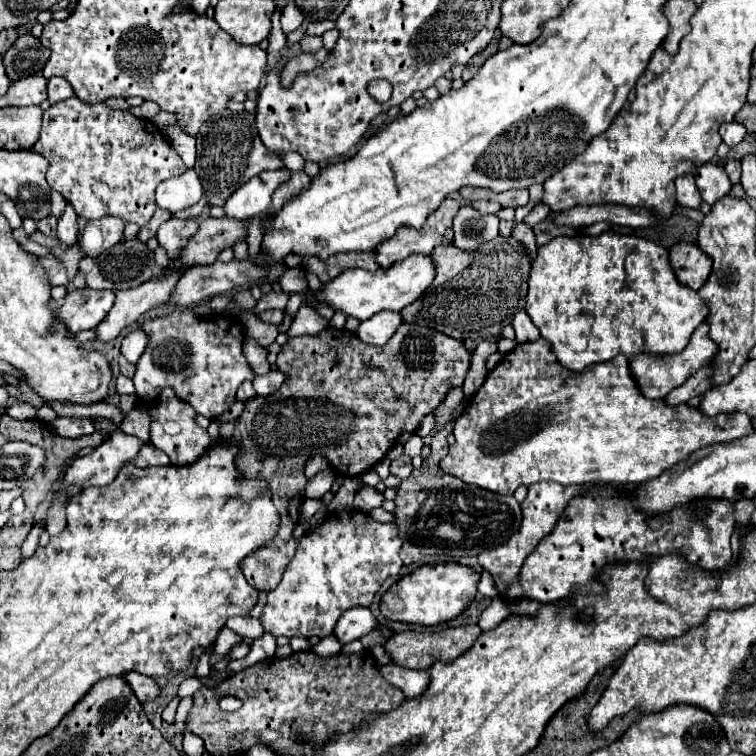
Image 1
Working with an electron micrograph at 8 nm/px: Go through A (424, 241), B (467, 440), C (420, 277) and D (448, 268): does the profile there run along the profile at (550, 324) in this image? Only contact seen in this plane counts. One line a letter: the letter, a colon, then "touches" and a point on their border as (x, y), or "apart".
A: apart
B: touches (584, 367)
C: apart
D: touches (527, 285)

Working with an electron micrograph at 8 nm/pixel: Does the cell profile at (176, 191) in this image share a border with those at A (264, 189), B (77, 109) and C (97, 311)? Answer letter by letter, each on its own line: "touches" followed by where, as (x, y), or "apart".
A: apart
B: touches (162, 181)
C: apart

